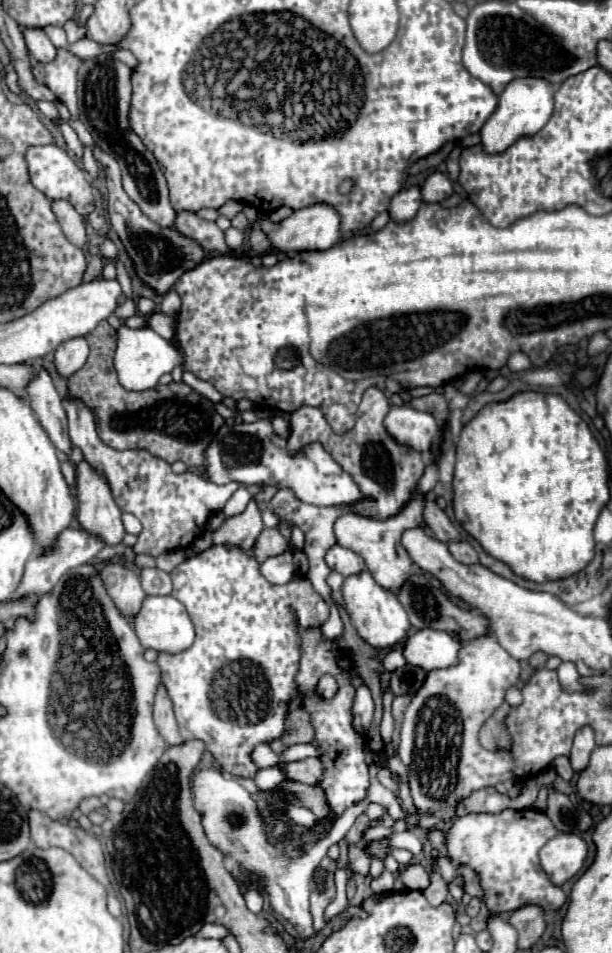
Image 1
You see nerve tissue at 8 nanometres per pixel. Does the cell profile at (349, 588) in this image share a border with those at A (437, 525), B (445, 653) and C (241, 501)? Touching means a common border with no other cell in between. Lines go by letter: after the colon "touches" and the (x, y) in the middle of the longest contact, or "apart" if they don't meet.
A: apart
B: touches (405, 638)
C: apart

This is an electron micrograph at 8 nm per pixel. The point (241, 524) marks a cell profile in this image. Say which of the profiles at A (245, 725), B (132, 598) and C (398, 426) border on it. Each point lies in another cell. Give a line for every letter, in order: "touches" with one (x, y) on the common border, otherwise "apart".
A: touches (225, 545)
B: apart
C: apart

